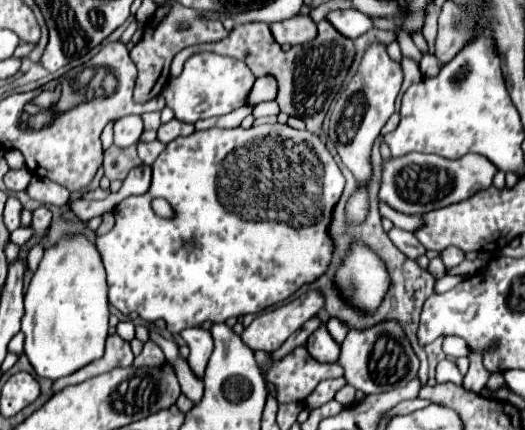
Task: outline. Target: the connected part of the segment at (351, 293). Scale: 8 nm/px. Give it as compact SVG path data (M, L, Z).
M354 243L352 253L336 273L336 283L350 303L368 313L380 305L390 285L384 263L380 263L380 257L362 243Z

